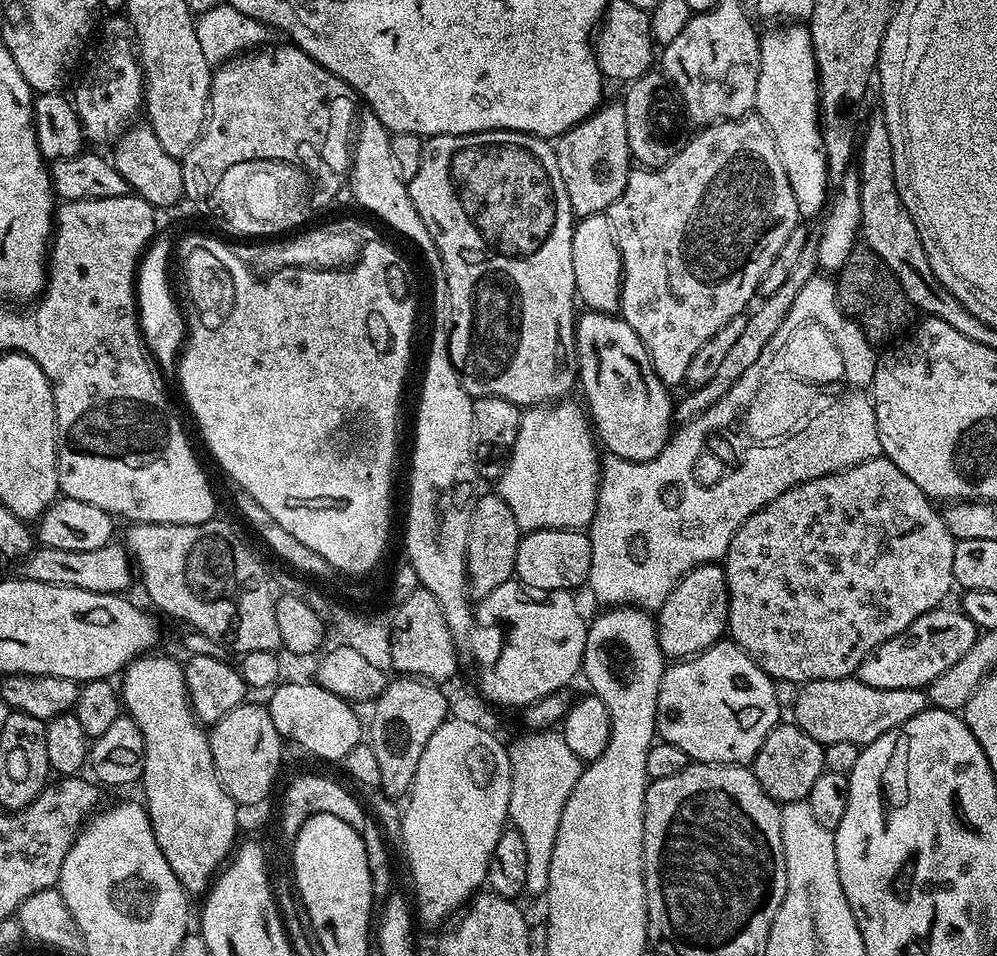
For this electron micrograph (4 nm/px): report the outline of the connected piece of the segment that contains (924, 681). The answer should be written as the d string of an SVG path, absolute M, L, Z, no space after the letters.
M941 606L922 614L902 634L882 642L860 663L858 679L866 686L882 690L902 690L903 688L927 689L938 674L944 674L976 645L978 629L966 614L955 607Z

